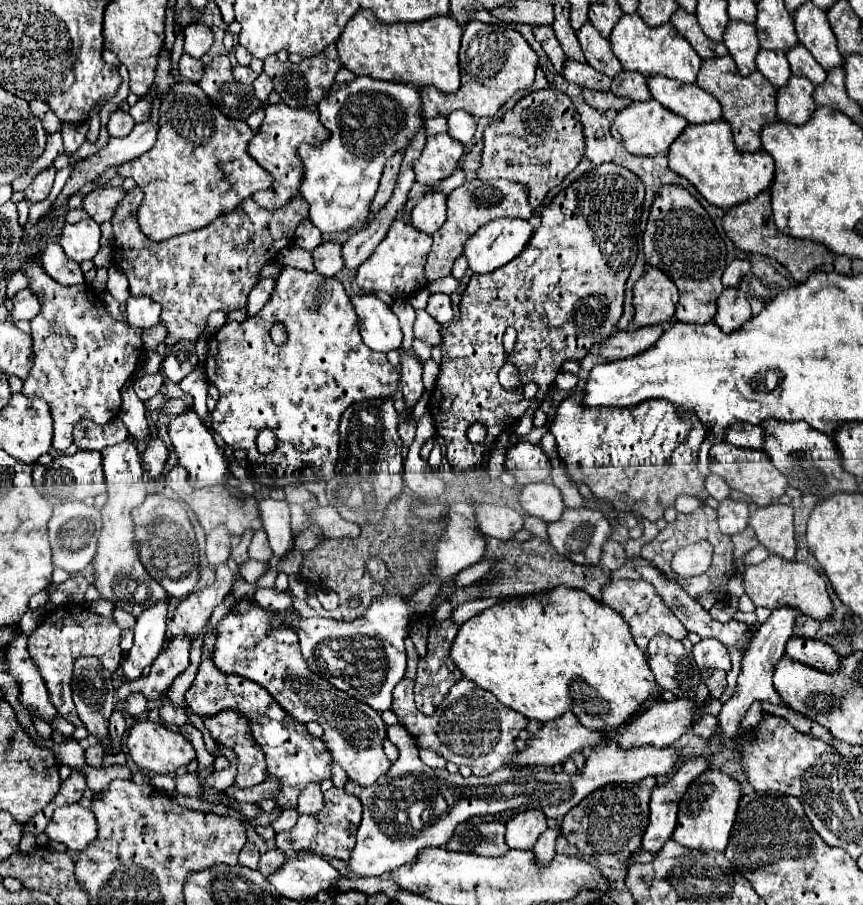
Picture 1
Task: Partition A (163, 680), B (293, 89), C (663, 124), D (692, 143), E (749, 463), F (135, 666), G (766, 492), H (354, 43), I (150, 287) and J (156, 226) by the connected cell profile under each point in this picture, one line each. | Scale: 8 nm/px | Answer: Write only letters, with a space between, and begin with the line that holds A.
A
B
C
D
E G
F
H
I
J

